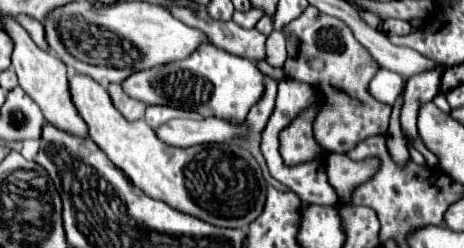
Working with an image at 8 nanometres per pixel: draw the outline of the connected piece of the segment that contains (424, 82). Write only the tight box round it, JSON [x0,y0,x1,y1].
[400,69,442,168]

